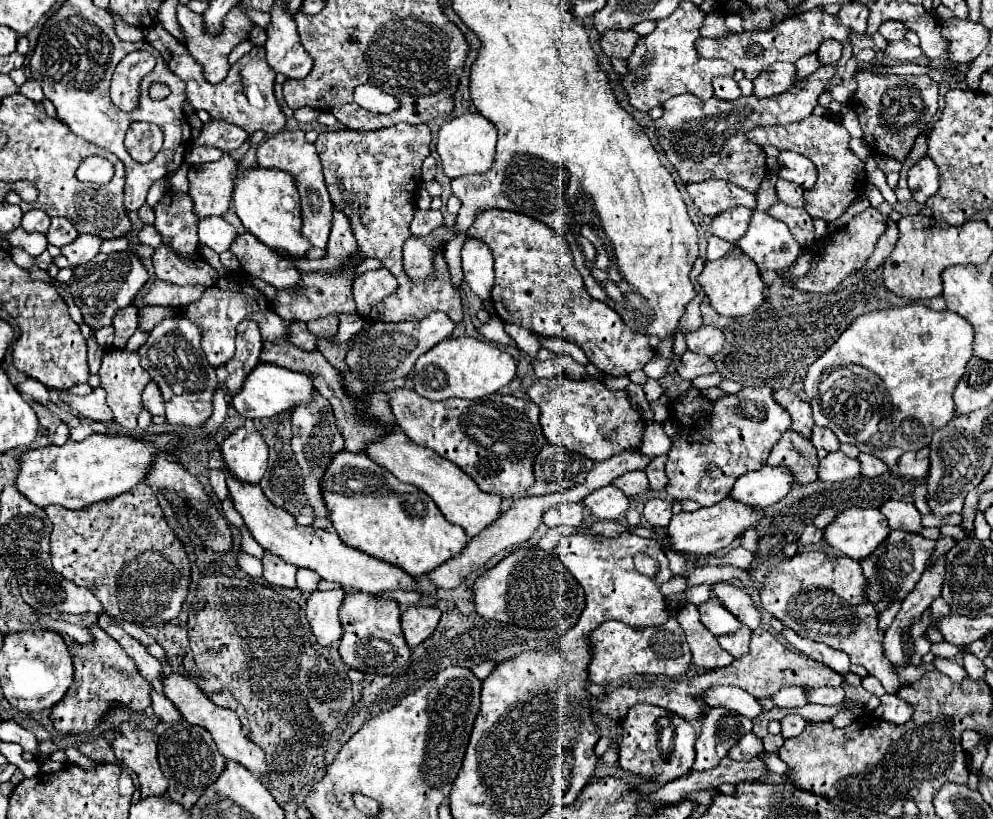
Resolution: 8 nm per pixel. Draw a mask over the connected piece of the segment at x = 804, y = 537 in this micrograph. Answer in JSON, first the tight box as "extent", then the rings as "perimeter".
{"extent":[798,523,824,545],"perimeter":[[[810,523],[810,525],[806,525],[806,529],[804,529],[804,533],[800,535],[800,539],[798,539],[798,545],[816,545],[816,543],[820,543],[824,539],[824,531],[820,531],[814,523]]]}

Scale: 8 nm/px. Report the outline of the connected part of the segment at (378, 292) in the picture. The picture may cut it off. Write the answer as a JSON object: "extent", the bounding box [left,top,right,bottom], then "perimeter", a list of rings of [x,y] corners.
{"extent":[354,269,396,317],"perimeter":[[[388,269],[366,271],[364,275],[360,275],[354,281],[354,301],[358,315],[368,317],[370,309],[392,291],[396,291],[396,279],[390,275]]]}

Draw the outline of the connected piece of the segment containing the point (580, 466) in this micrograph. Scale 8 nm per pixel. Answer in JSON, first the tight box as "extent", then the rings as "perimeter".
{"extent":[526,443,594,495],"perimeter":[[[546,443],[534,459],[534,485],[526,495],[558,493],[584,483],[586,471],[594,467],[594,461],[586,461],[584,455],[568,451],[560,445]]]}

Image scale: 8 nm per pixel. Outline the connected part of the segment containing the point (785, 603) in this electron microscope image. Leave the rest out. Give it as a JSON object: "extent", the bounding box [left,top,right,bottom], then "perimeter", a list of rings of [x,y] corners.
{"extent":[760,551,902,693],"perimeter":[[[802,551],[802,553],[796,553],[792,559],[782,561],[778,567],[774,567],[766,575],[760,589],[760,597],[762,597],[762,607],[774,617],[778,617],[784,623],[784,627],[796,631],[800,637],[820,641],[838,651],[848,653],[854,665],[866,667],[870,675],[874,675],[876,679],[880,679],[880,683],[884,683],[884,689],[888,693],[896,693],[902,687],[900,675],[896,667],[884,655],[882,641],[886,633],[878,627],[878,611],[868,601],[866,587],[868,587],[868,579],[864,577],[862,567],[856,559],[846,555],[830,555],[824,551]]]}

